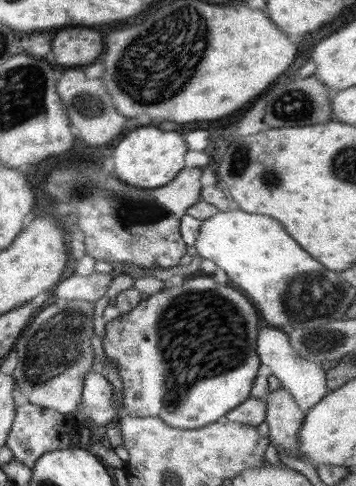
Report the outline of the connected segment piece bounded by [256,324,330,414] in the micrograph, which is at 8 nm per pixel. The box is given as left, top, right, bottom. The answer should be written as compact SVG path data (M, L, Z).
M263 324L258 333L256 348L262 367L273 373L272 376L292 395L305 414L329 393L330 390L326 387L326 371L322 369L322 365L298 355L289 345L286 329Z

